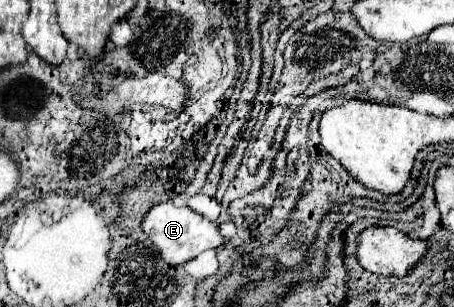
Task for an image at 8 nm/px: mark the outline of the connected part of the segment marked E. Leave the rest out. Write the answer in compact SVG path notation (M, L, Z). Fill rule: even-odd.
M162 202L162 204L154 206L146 214L142 230L156 244L158 250L170 252L170 258L166 258L166 260L174 260L174 264L184 264L188 260L196 258L204 250L216 250L216 248L224 246L224 236L220 234L216 222L206 220L204 216L190 210L188 206L174 206L172 202Z

